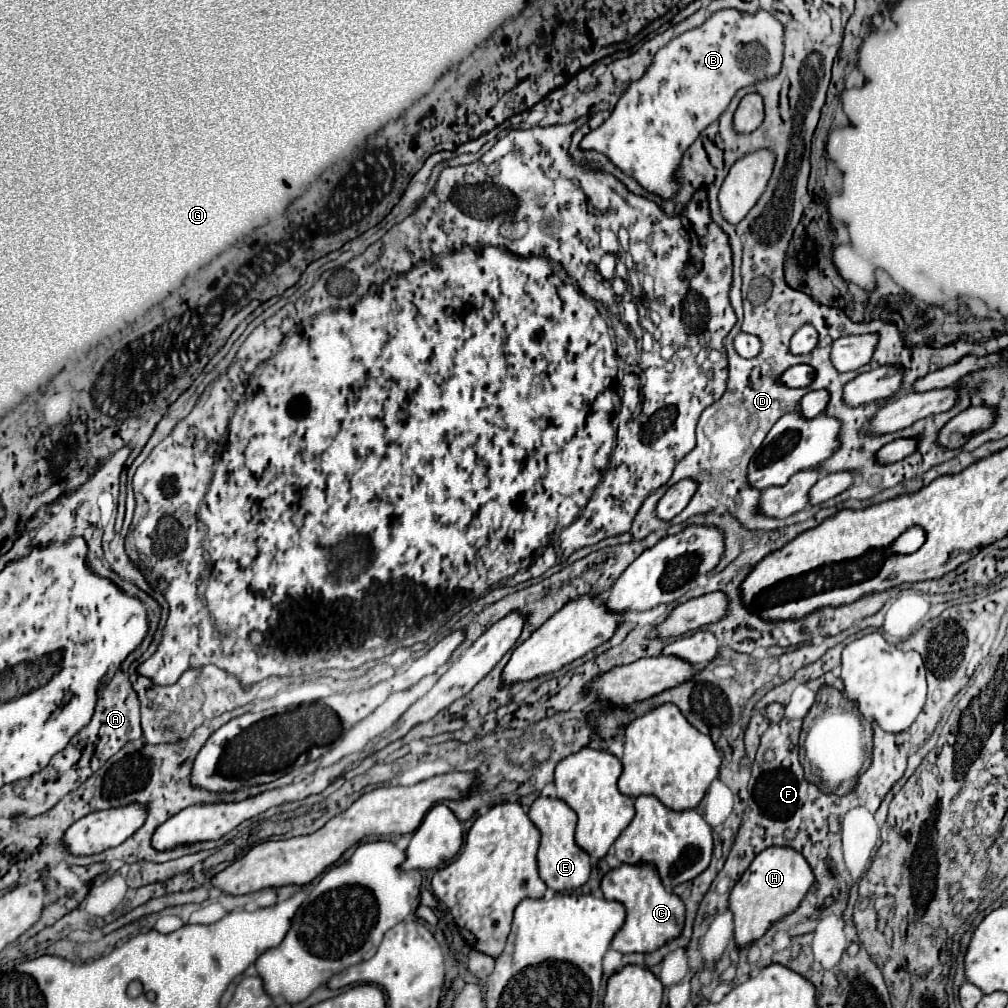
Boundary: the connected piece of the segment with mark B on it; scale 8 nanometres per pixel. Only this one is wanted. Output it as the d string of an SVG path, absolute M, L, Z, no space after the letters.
M721 9L713 13L701 27L689 29L683 35L671 39L663 49L653 57L653 63L647 67L645 75L639 81L633 81L627 91L617 101L611 117L581 141L581 151L599 151L623 173L631 171L631 177L649 193L659 195L661 199L671 199L677 193L675 171L681 165L683 153L699 137L699 133L709 127L719 115L727 109L729 101L737 89L755 83L757 79L771 77L781 69L783 61L783 27L767 11L759 9L757 13L741 13L737 9Z

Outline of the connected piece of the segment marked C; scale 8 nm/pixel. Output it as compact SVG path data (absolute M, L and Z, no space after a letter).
M623 863L611 869L601 881L601 891L605 899L621 901L627 911L625 925L615 933L611 941L611 947L619 953L651 953L683 931L685 905L675 893L663 887L659 873L651 863Z

